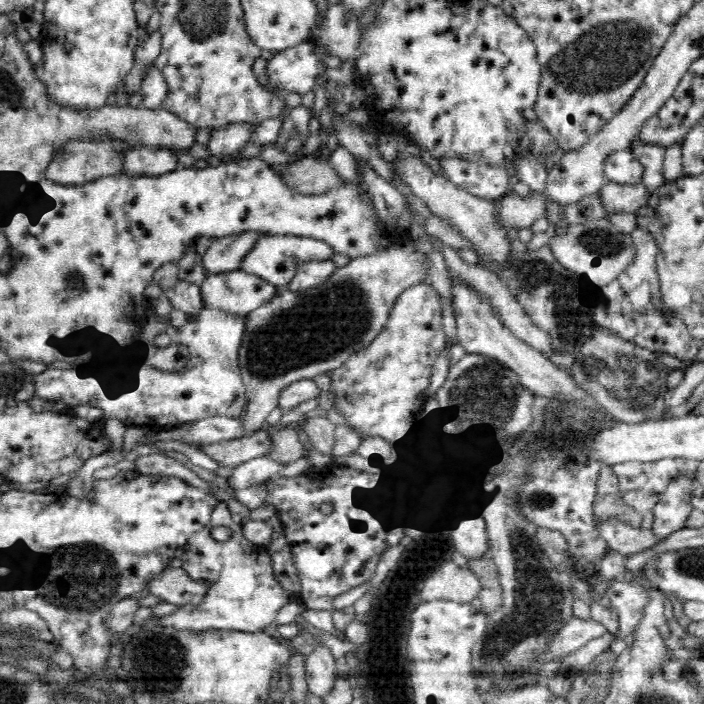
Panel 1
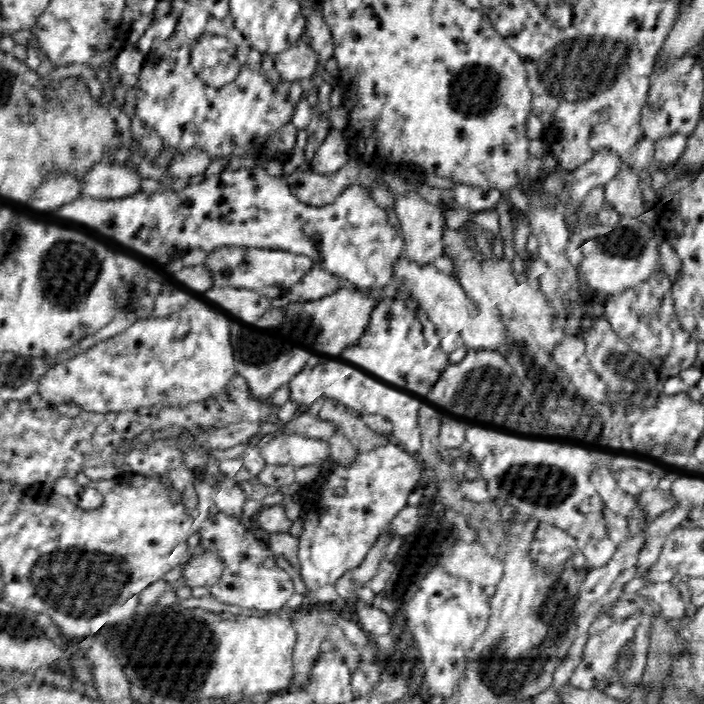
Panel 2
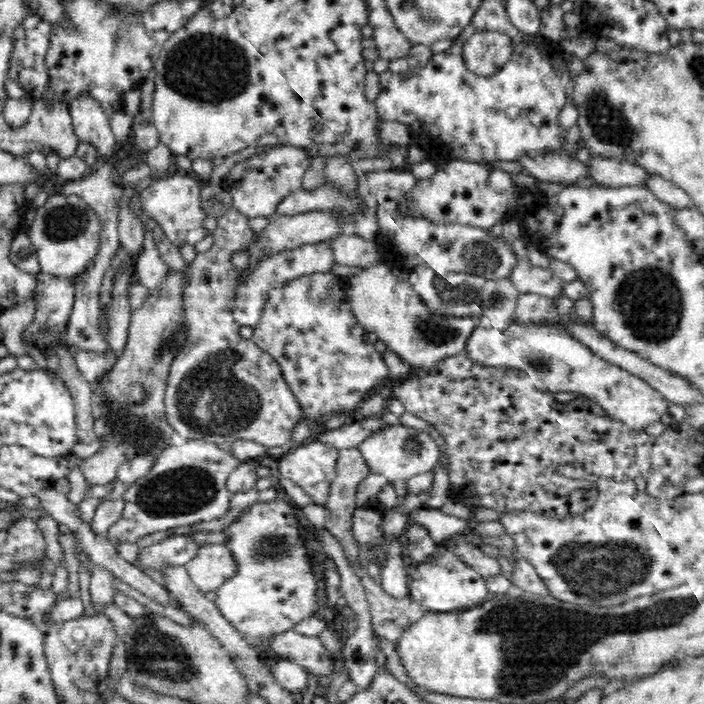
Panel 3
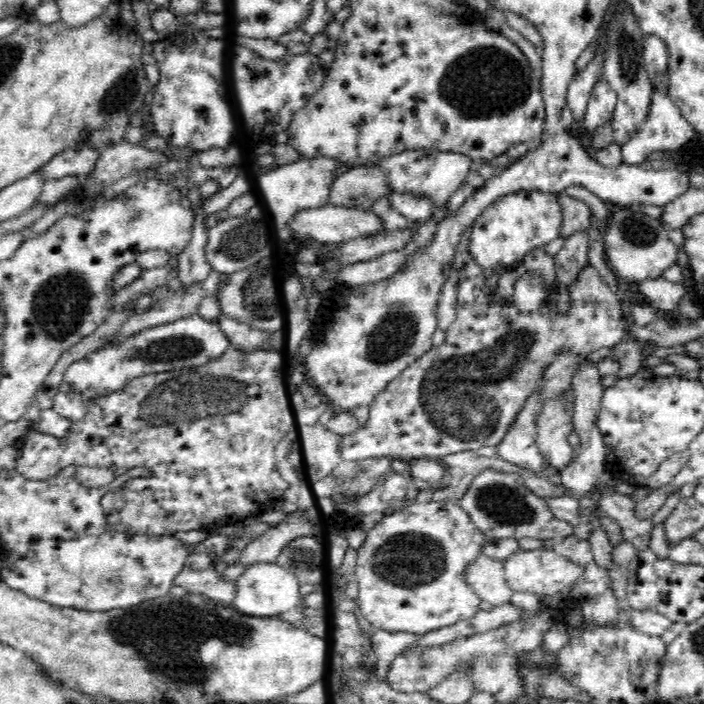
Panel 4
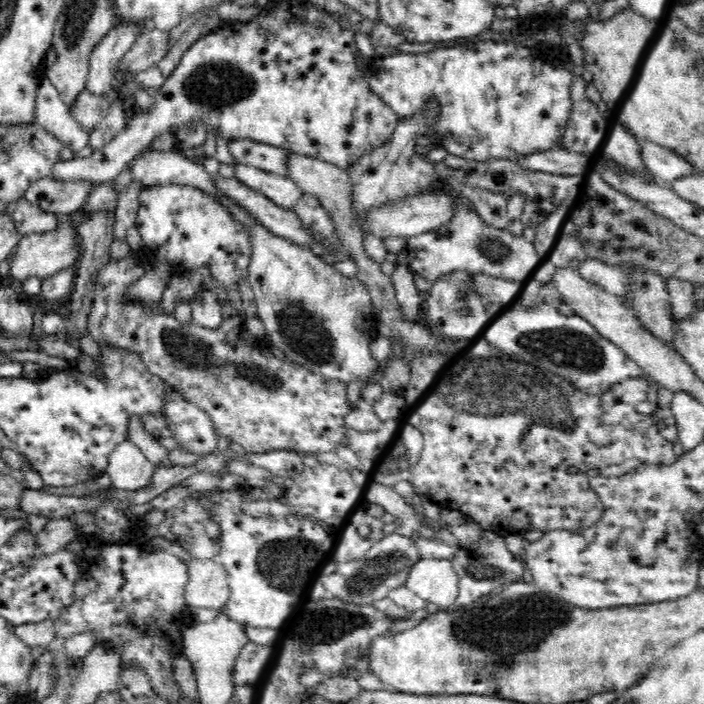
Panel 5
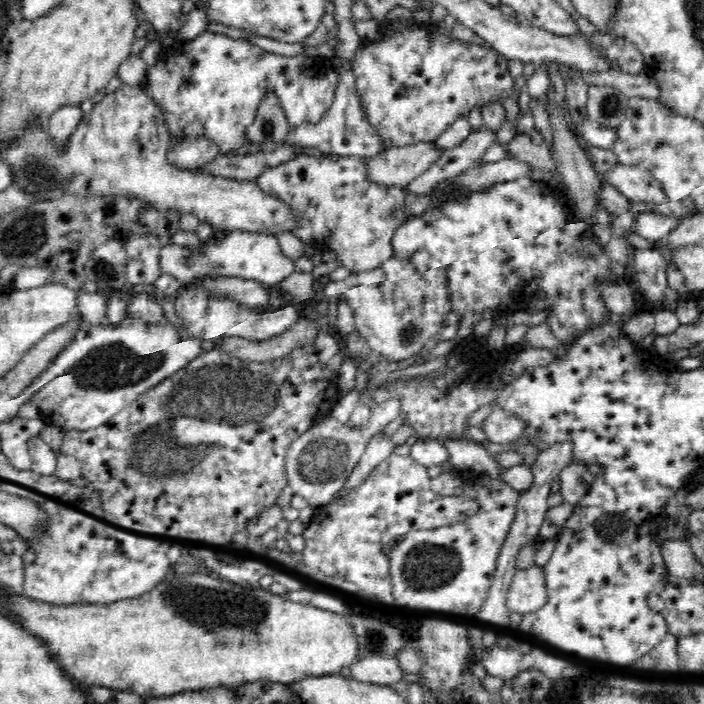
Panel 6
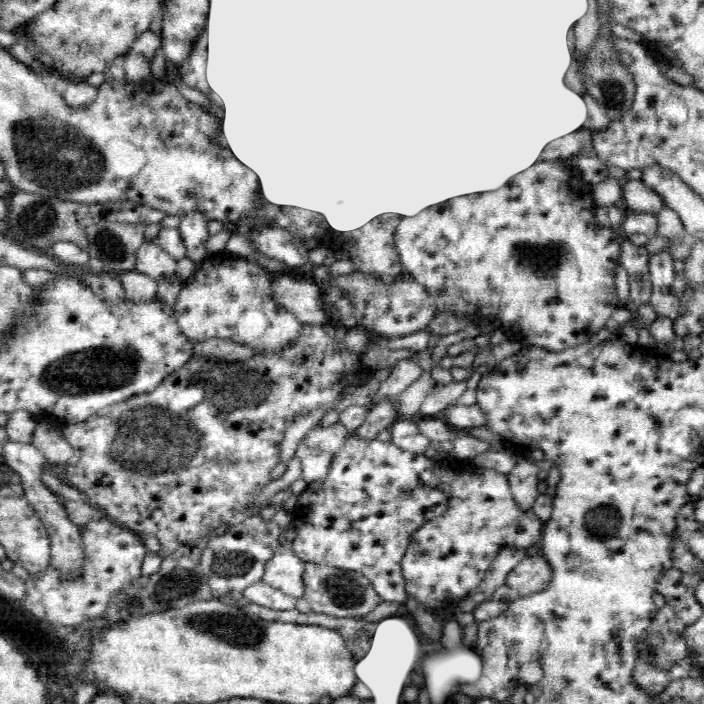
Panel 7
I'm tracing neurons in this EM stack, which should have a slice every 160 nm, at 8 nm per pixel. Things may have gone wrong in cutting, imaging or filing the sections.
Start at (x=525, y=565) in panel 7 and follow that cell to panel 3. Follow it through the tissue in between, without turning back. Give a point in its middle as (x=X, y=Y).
(x=213, y=566)

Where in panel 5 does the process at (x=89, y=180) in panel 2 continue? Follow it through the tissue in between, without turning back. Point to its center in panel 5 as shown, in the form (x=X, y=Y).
(x=666, y=167)

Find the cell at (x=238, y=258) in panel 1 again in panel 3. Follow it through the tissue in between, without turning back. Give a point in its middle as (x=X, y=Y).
(x=527, y=279)

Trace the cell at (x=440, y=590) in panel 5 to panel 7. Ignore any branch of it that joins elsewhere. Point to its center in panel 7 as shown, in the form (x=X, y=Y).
(x=284, y=571)

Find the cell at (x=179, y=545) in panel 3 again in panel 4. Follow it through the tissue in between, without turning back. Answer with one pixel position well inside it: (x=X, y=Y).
(x=540, y=572)

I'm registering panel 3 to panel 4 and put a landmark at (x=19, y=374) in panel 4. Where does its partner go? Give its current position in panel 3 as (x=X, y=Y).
(x=698, y=384)

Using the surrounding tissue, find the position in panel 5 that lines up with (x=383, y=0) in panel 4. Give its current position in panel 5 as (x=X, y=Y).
(x=317, y=3)

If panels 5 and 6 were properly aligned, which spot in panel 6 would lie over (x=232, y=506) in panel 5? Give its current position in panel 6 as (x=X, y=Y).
(x=489, y=508)

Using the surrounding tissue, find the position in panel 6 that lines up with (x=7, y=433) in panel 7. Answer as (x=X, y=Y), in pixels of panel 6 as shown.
(x=14, y=440)

